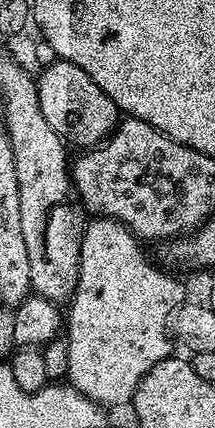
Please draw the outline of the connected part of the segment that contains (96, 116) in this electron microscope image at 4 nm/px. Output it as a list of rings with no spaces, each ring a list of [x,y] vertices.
[[[55,59],[54,63],[45,65],[41,71],[42,73],[37,73],[36,76],[40,110],[44,110],[44,119],[47,120],[48,126],[52,126],[52,130],[56,130],[56,134],[61,136],[67,145],[79,144],[79,149],[89,150],[101,144],[117,128],[120,113],[116,102],[112,102],[112,98],[108,98],[108,94],[104,94],[104,90],[100,90],[100,86],[96,86],[96,82],[92,82],[92,78],[84,74],[84,70],[80,70],[80,66],[67,60]]]

